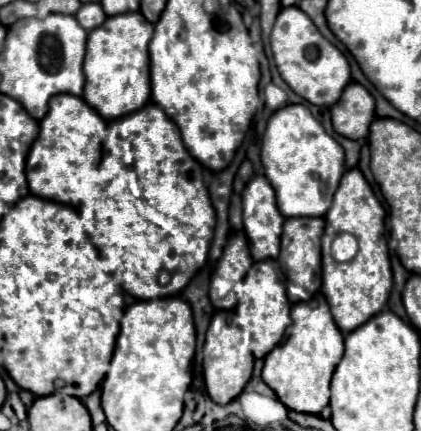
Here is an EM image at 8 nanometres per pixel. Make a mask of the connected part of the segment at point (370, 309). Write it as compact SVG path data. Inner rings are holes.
M357 168L347 170L333 196L333 206L325 214L327 228L321 237L321 291L331 306L331 314L337 322L337 328L345 334L365 324L387 304L393 282L385 236L386 215L363 174ZM341 232L349 232L359 240L359 252L351 262L335 262L329 254L333 238Z

